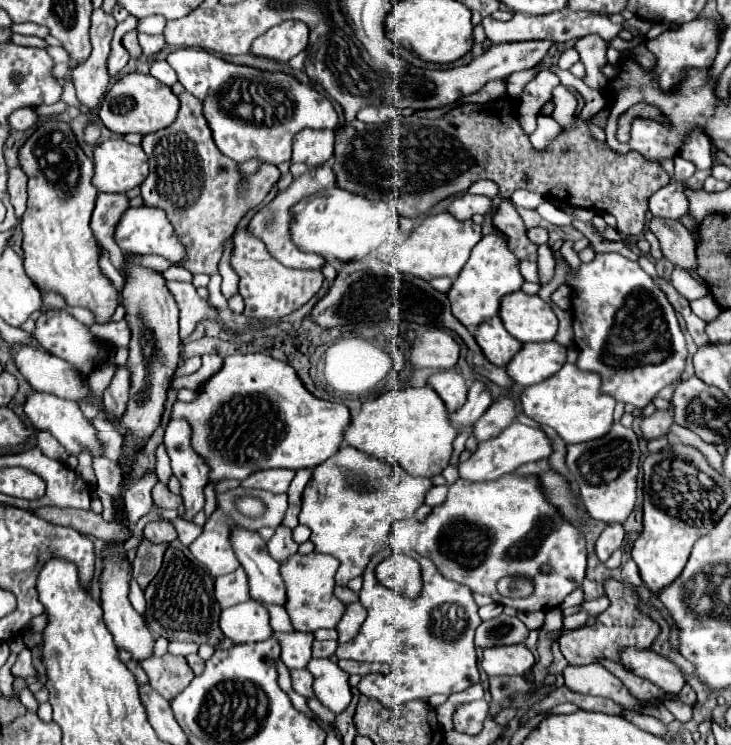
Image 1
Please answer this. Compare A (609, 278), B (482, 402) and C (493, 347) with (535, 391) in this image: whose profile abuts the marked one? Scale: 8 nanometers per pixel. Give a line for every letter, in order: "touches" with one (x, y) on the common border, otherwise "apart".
A: touches (600, 380)
B: apart
C: apart

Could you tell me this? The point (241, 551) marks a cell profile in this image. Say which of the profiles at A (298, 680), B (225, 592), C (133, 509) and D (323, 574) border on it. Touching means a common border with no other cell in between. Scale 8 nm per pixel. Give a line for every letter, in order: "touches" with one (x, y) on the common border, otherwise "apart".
A: apart
B: touches (247, 581)
C: apart
D: touches (283, 584)

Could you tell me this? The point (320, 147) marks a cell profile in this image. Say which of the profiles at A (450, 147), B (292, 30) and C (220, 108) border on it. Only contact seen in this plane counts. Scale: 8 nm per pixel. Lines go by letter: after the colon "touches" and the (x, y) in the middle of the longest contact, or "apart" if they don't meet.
A: touches (334, 145)
B: apart
C: touches (303, 129)

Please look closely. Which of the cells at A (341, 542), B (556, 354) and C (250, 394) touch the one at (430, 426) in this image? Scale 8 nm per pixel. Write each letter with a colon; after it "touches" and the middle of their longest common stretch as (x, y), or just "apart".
A: touches (386, 461)
B: apart
C: touches (343, 433)

